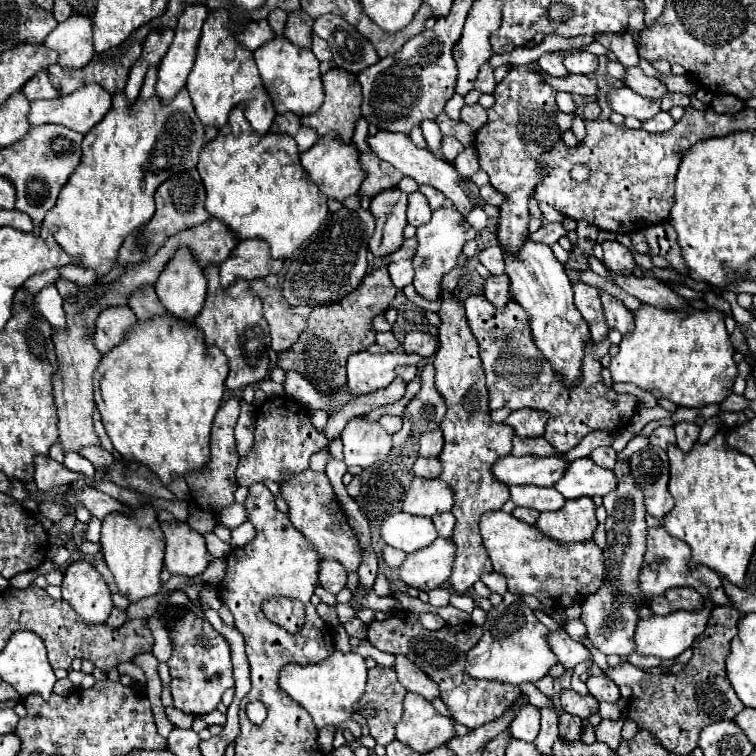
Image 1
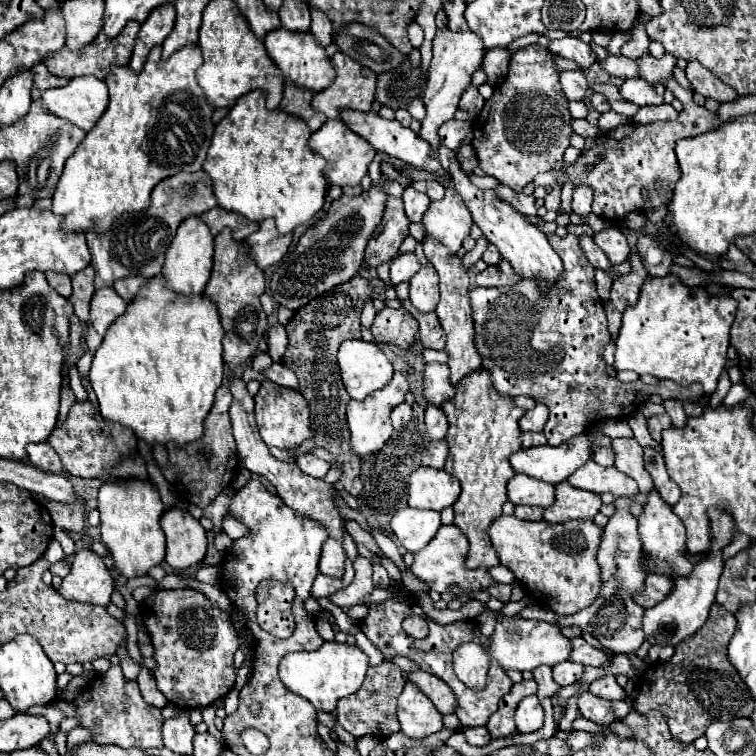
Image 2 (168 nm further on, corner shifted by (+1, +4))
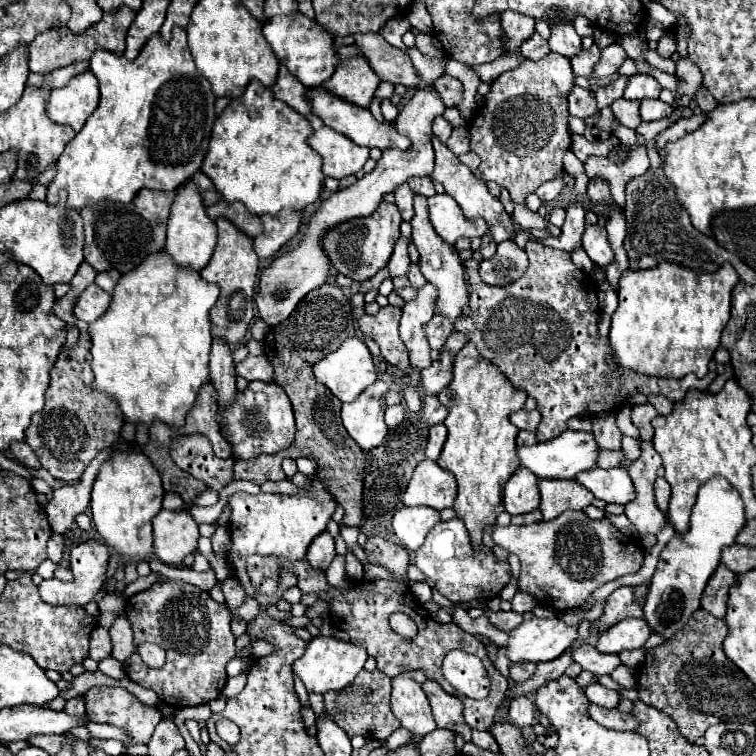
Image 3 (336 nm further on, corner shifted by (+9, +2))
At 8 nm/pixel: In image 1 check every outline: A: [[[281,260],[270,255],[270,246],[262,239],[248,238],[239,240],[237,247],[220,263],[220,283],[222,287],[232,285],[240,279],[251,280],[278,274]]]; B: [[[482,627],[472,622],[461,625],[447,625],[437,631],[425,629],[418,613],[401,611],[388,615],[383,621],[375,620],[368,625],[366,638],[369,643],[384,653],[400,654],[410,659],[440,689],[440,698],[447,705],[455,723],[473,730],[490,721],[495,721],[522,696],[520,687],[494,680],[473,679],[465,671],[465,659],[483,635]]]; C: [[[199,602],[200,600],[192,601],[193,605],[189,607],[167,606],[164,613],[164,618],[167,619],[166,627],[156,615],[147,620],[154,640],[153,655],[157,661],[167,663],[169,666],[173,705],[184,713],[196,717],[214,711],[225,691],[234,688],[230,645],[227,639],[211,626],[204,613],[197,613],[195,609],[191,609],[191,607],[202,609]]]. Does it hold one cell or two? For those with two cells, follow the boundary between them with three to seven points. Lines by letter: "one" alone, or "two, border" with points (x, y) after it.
A: one
B: one
C: two, border (166, 627), (171, 647), (167, 662)

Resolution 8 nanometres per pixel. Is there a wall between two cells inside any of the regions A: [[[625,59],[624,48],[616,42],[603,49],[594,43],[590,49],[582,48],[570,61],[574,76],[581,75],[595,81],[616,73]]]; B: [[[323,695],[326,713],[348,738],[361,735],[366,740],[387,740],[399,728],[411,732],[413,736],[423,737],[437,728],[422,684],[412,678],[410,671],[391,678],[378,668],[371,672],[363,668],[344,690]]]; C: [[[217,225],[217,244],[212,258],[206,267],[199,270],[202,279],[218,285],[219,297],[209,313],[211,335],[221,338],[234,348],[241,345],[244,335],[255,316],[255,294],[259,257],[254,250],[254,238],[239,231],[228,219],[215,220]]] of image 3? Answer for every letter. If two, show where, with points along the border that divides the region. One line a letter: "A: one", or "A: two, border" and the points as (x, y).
A: two, border (601, 49), (600, 57), (592, 70), (592, 78)
B: two, border (391, 678), (390, 709), (401, 727)
C: one

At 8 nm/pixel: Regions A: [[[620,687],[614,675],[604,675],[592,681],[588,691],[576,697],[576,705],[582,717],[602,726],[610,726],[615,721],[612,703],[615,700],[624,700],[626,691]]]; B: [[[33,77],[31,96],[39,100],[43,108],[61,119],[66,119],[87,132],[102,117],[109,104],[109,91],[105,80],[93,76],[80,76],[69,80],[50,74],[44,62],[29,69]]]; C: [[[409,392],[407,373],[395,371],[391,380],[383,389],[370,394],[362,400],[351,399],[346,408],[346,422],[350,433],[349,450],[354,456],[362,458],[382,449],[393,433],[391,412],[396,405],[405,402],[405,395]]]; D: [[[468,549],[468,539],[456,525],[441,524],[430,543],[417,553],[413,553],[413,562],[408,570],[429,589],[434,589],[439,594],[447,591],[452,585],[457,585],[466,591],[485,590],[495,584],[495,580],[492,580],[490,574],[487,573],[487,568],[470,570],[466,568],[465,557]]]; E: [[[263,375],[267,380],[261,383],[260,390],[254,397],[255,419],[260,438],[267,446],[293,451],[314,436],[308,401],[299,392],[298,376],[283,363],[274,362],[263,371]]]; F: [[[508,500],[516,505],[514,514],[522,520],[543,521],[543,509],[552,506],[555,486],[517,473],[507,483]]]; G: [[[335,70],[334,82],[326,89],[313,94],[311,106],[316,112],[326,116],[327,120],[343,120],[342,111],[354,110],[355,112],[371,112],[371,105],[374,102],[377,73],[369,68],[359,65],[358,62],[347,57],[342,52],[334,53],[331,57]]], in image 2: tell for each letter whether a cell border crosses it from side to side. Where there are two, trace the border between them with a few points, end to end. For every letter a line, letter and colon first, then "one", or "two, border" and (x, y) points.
A: two, border (587, 691), (596, 696), (606, 698), (611, 703)
B: two, border (69, 81), (62, 86), (47, 89), (39, 99)
C: one
D: one
E: two, border (267, 380), (283, 386), (298, 391)
F: two, border (516, 505), (534, 505), (542, 509)
G: one

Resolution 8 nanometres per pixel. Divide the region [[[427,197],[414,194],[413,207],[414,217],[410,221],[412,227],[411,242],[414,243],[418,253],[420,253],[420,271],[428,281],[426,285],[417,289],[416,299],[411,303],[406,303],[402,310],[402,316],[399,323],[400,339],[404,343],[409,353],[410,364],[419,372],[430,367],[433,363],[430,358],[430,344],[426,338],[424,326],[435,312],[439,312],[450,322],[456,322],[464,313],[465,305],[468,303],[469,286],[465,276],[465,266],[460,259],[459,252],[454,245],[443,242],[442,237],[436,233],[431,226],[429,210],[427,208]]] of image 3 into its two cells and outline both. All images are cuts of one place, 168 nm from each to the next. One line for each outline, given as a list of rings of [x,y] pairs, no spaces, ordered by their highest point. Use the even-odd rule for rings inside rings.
[[[414,194],[413,207],[414,217],[410,221],[412,227],[411,242],[414,243],[418,253],[420,253],[420,271],[425,279],[438,288],[438,296],[435,304],[435,312],[439,312],[445,318],[449,318],[450,322],[456,322],[464,313],[465,305],[468,303],[469,286],[465,276],[465,266],[460,259],[459,252],[454,245],[443,242],[442,237],[436,233],[434,227],[431,226],[429,210],[427,208],[427,197]]]
[[[427,282],[417,289],[416,299],[406,303],[399,323],[400,339],[409,353],[410,364],[419,372],[430,367],[430,344],[426,338],[424,326],[435,314],[438,288]]]

